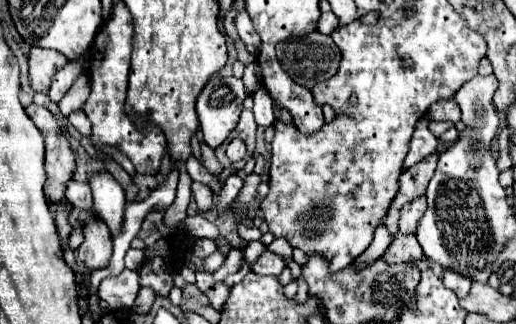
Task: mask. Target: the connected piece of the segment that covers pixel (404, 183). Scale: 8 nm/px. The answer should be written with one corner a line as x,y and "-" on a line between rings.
431,153
431,155
425,157
423,161
419,161
417,165
409,167
407,171
401,173
401,177
399,177
399,191
397,191
393,203
391,203
389,211
387,211
387,217
385,217
385,225
389,227
391,237
397,233
399,209
401,209
407,201
411,201
411,199
415,199
415,197
419,197
419,195
425,193
427,183
429,183
429,179
431,179
433,171
435,171
437,159
439,159
439,155
437,155
437,153

